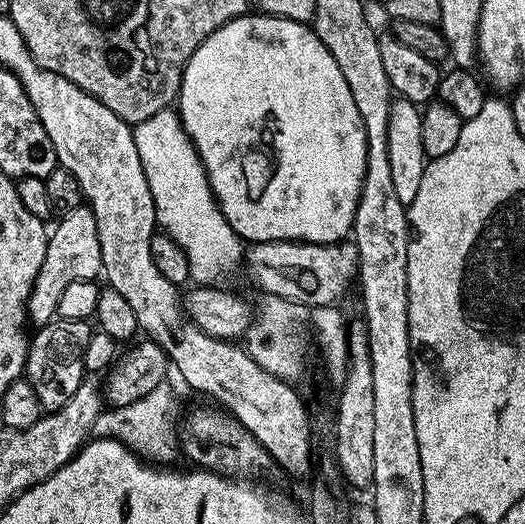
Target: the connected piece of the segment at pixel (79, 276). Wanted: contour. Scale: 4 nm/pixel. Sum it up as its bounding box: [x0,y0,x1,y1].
[27,203,103,327]

